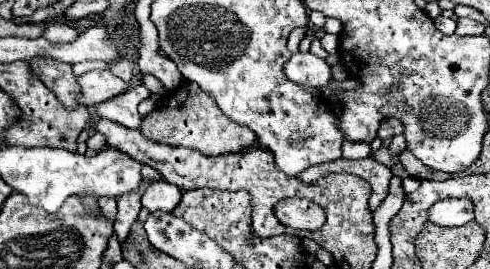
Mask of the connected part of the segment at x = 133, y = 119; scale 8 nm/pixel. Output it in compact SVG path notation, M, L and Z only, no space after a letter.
M143 84L137 85L110 101L100 103L96 107L96 115L102 119L116 121L128 129L140 129L138 105L149 95L150 92Z

